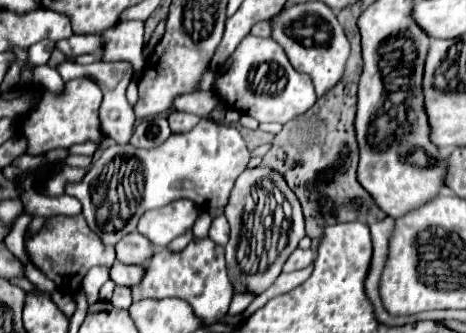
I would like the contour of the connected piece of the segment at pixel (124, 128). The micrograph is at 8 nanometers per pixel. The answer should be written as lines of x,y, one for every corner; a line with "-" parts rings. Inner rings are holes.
65,60
57,66
57,72
61,74
61,78
67,82
71,78
79,78
79,76
85,76
85,78
95,78
95,82
99,84
99,88
103,90
103,102
101,102
101,110
99,110
99,118
101,118
101,130
105,136
113,138
117,144
127,144
131,134
133,134
133,128
135,128
135,116
133,116
133,108
129,106
127,98
125,98
125,88
131,80
131,66
129,62
95,62
95,64
89,64
89,66
81,66
73,60

